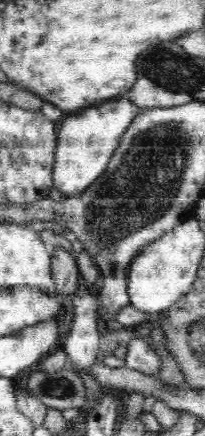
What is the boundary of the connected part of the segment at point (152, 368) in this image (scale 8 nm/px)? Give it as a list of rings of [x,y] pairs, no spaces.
[[[144,338],[130,339],[127,344],[125,367],[158,377],[161,360],[151,345]]]

